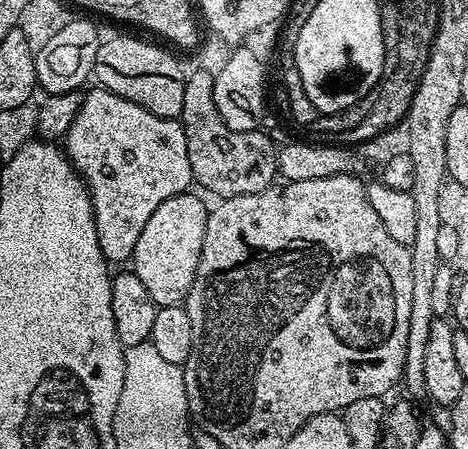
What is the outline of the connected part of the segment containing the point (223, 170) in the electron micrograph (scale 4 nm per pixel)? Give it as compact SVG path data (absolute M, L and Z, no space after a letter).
M197 67L187 75L183 107L178 121L184 128L188 160L194 182L216 198L251 195L275 185L279 177L276 142L261 129L232 130L224 123L214 100L214 74L211 69Z

